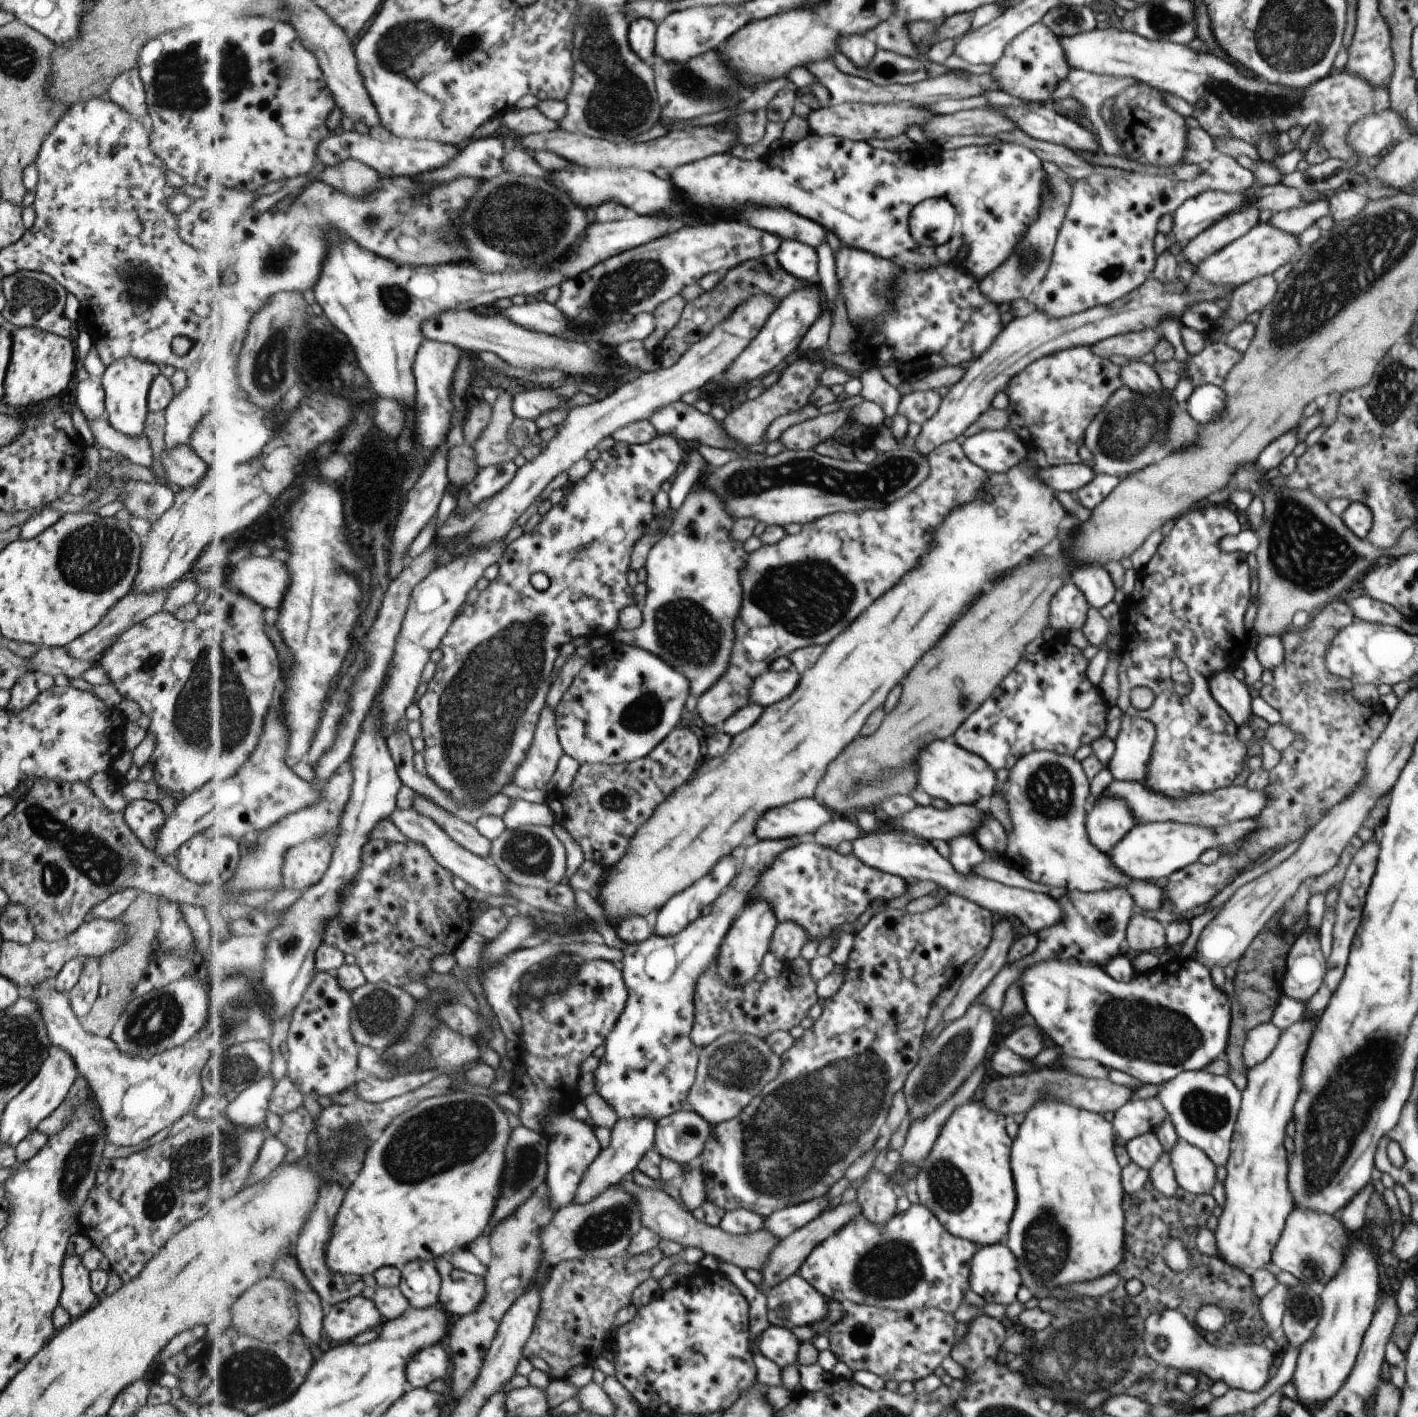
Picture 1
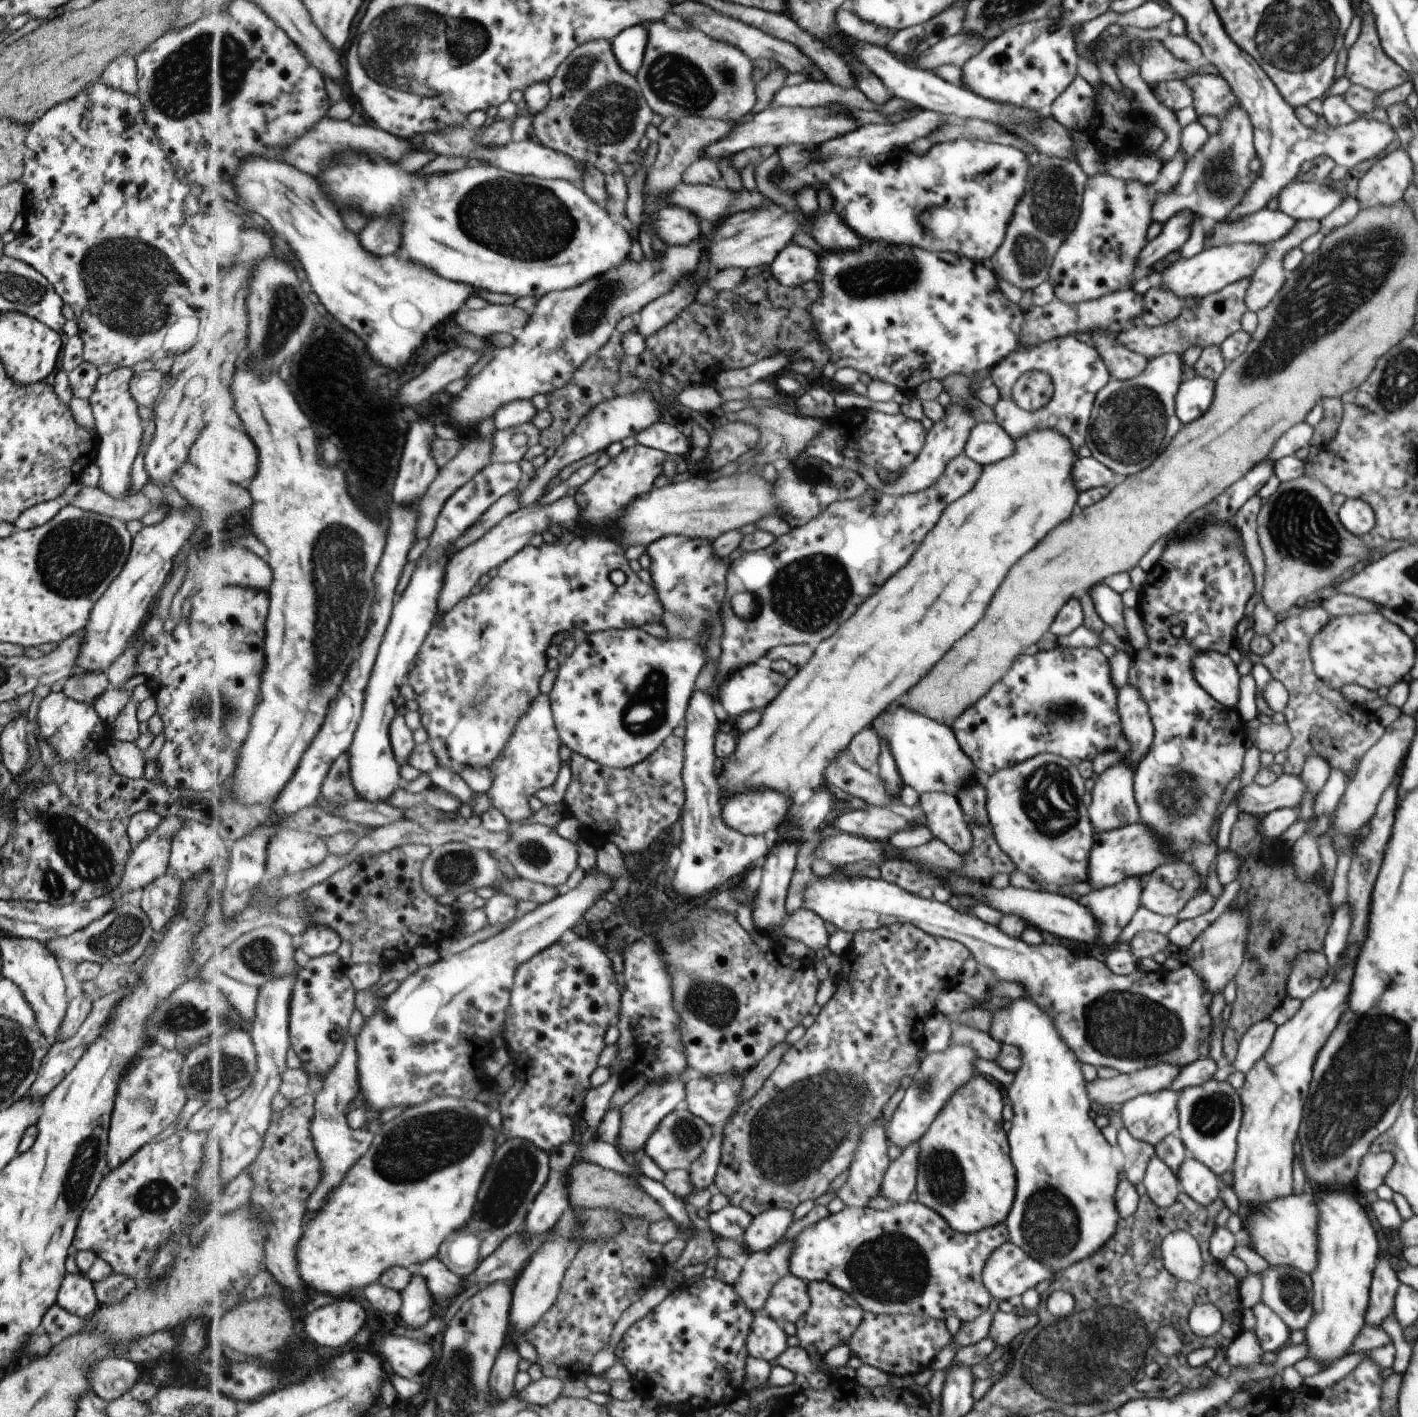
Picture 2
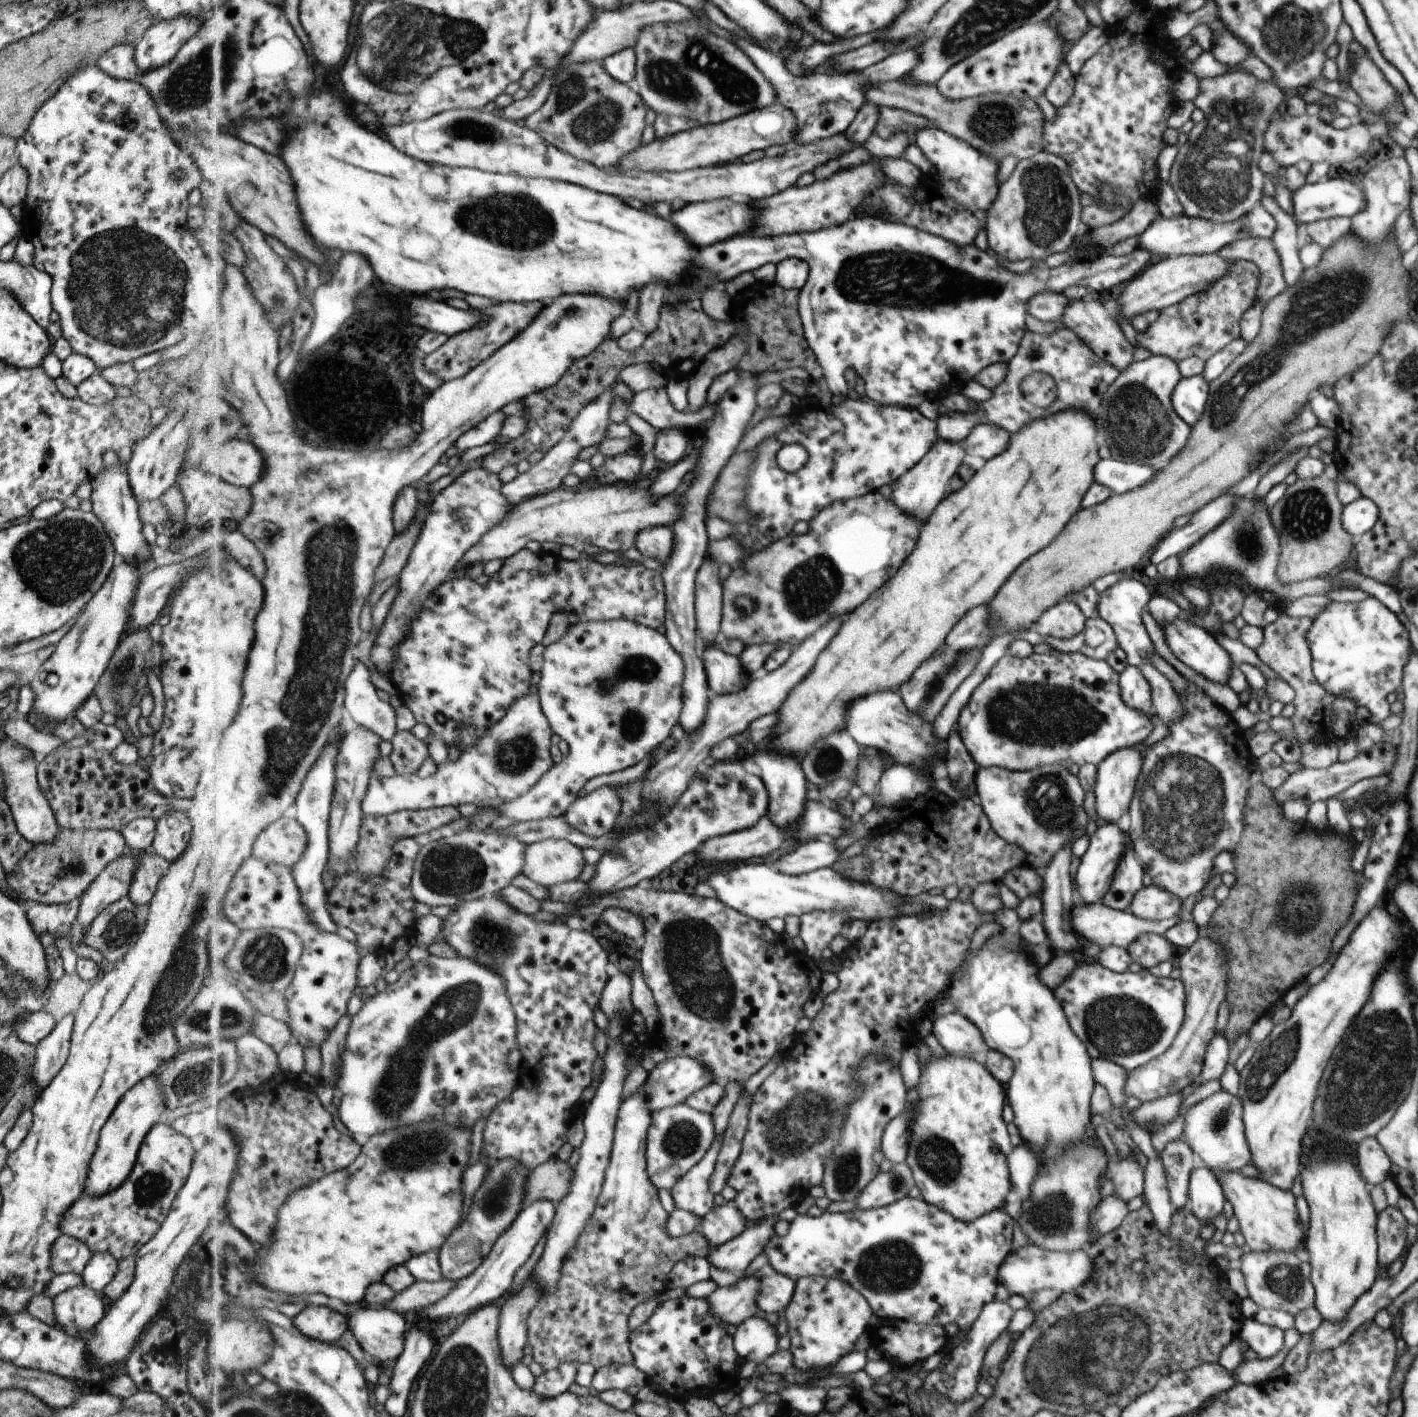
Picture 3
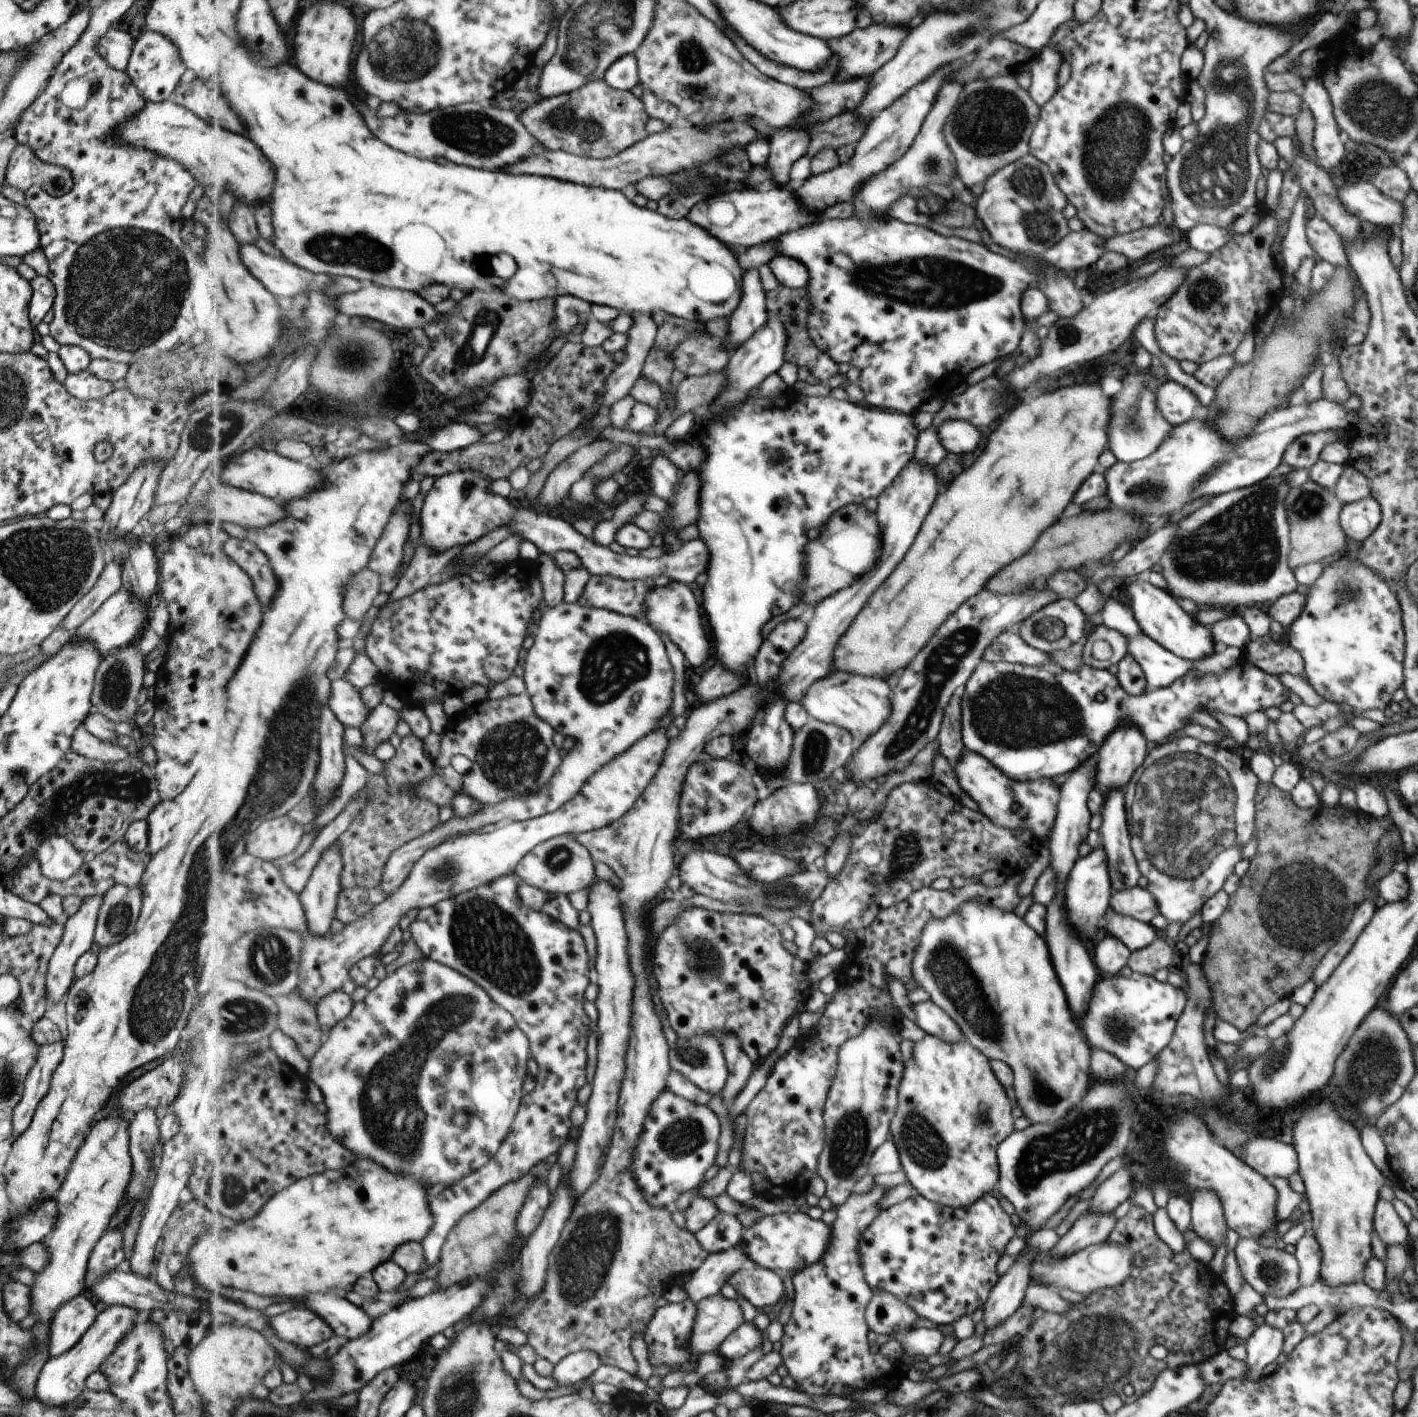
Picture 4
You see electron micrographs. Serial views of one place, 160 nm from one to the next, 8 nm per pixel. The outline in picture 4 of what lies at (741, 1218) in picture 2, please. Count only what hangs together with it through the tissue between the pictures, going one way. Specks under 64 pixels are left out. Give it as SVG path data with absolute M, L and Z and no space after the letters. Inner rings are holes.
M723 1211L721 1216L713 1219L696 1235L699 1242L711 1253L725 1252L741 1245L746 1228L734 1214Z

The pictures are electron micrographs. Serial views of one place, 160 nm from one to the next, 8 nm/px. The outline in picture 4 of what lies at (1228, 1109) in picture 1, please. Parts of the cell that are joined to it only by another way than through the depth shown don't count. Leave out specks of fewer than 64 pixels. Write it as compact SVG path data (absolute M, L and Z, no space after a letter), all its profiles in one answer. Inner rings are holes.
M1269 1137L1247 1139L1238 1148L1239 1160L1250 1165L1261 1176L1286 1179L1296 1172L1298 1162L1294 1148L1287 1140Z

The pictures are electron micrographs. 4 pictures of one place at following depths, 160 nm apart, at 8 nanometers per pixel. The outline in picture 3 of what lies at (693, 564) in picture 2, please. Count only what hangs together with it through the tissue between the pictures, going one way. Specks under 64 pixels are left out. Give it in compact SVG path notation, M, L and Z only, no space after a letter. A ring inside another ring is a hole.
M647 528L637 534L635 547L641 554L667 564L675 546L675 534L671 528Z

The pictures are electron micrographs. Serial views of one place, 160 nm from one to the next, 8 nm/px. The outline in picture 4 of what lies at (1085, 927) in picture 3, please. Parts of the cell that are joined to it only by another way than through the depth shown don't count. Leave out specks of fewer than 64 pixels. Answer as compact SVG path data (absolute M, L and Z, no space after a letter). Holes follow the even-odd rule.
M1111 911L1102 924L1105 935L1122 941L1131 951L1139 950L1156 938L1149 923Z

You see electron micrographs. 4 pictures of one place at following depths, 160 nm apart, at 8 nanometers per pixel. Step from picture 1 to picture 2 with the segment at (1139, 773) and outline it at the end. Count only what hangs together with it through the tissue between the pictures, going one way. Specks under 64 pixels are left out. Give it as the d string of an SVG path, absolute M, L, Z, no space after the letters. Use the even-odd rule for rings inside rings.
M1125 685L1118 694L1118 713L1122 717L1122 731L1129 749L1124 757L1133 767L1148 751L1153 727L1145 701L1131 685Z

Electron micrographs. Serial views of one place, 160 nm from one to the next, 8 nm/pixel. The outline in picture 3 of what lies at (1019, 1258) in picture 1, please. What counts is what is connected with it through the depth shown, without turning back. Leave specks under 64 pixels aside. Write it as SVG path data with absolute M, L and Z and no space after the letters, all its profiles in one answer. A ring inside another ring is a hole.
M1016 927L1003 929L988 936L981 950L967 954L963 968L947 980L951 988L943 992L943 1001L950 1002L955 1013L967 1018L981 1034L988 1050L1001 1052L1013 1062L1013 1074L1007 1084L1007 1105L1013 1111L1012 1123L1017 1127L1019 1138L1029 1144L1033 1154L1039 1158L1039 1170L1035 1182L1031 1184L1031 1194L1021 1202L1021 1212L1017 1216L1019 1230L1029 1238L1029 1245L1056 1252L1074 1252L1090 1244L1089 1216L1099 1204L1099 1174L1105 1172L1105 1154L1101 1150L1100 1137L1093 1134L1089 1122L1089 1096L1093 1088L1089 1054L1086 1045L1077 1040L1073 1030L1061 1012L1059 1002L1053 994L1039 984L1035 964L1021 952L1017 934L1011 932Z

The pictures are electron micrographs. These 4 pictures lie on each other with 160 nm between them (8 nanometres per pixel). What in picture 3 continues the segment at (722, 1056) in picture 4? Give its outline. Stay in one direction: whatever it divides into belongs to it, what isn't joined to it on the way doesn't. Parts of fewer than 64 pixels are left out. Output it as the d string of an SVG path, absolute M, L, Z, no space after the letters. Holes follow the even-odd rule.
M687 1054L669 1056L661 1061L650 1073L645 1084L651 1110L673 1108L687 1101L687 1098L714 1081L699 1060Z

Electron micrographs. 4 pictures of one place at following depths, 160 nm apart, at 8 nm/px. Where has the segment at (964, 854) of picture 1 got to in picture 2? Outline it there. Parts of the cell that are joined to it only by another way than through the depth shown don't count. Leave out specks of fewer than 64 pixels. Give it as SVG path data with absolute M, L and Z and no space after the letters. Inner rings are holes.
M921 793L918 804L925 813L926 827L935 839L958 855L964 855L971 849L971 831L955 796L947 793Z

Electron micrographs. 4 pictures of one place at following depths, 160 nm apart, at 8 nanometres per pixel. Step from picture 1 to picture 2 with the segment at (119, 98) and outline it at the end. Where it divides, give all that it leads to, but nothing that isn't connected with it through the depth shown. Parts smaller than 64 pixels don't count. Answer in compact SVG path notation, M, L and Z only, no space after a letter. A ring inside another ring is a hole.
M118 56L101 73L100 81L113 90L136 94L136 62L134 57Z

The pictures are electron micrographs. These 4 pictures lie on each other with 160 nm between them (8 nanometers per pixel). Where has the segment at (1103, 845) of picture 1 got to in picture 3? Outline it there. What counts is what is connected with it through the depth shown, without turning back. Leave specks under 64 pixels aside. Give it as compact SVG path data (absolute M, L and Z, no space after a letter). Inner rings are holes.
M1128 747L1115 750L1096 765L1093 784L1095 812L1106 823L1115 822L1130 809L1135 778L1141 772L1141 756Z

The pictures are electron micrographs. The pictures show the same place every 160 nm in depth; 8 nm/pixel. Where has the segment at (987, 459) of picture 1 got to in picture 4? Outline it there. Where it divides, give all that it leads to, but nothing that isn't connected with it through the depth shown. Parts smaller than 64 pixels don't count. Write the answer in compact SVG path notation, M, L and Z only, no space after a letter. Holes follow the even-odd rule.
M943 420L935 430L937 430L939 444L946 452L955 452L955 455L969 454L981 442L978 428L963 420Z

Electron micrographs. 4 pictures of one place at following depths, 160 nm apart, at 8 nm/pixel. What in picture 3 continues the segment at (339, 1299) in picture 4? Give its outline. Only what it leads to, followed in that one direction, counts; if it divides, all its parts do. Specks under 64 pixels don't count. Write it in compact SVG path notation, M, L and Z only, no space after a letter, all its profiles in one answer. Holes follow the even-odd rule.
M351 1306L353 1310L345 1312L351 1324L351 1334L357 1342L363 1346L365 1352L369 1352L371 1356L375 1356L381 1362L391 1362L391 1360L399 1360L406 1342L407 1328L409 1321L406 1316L403 1316L392 1309L383 1307L375 1308L372 1306Z

